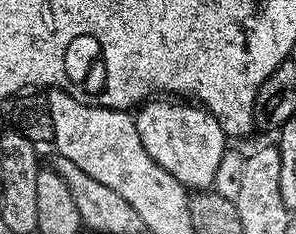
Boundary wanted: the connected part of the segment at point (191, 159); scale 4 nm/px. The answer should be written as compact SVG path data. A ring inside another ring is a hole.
M150 98L136 109L133 121L135 130L139 130L139 142L143 142L143 150L147 150L147 154L151 154L151 158L163 166L163 170L167 170L167 174L191 190L214 187L215 174L219 174L219 162L227 150L227 137L224 124L219 123L208 108L197 102Z

